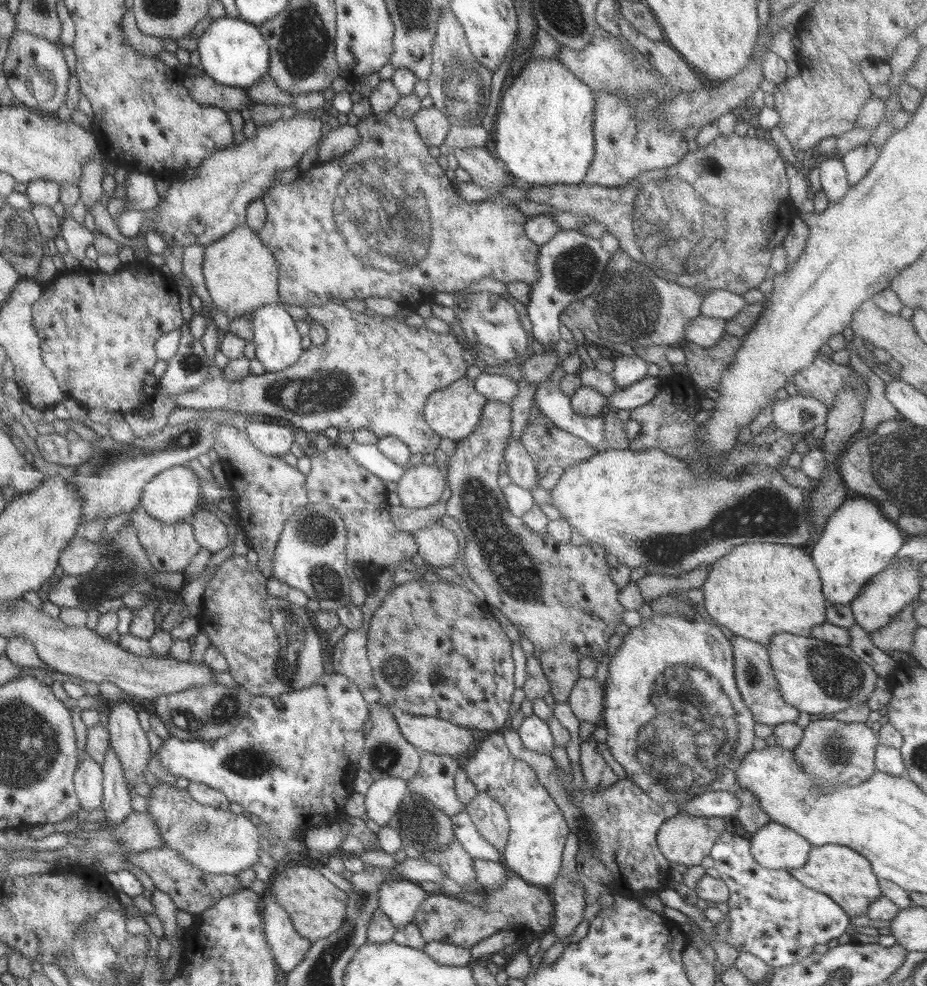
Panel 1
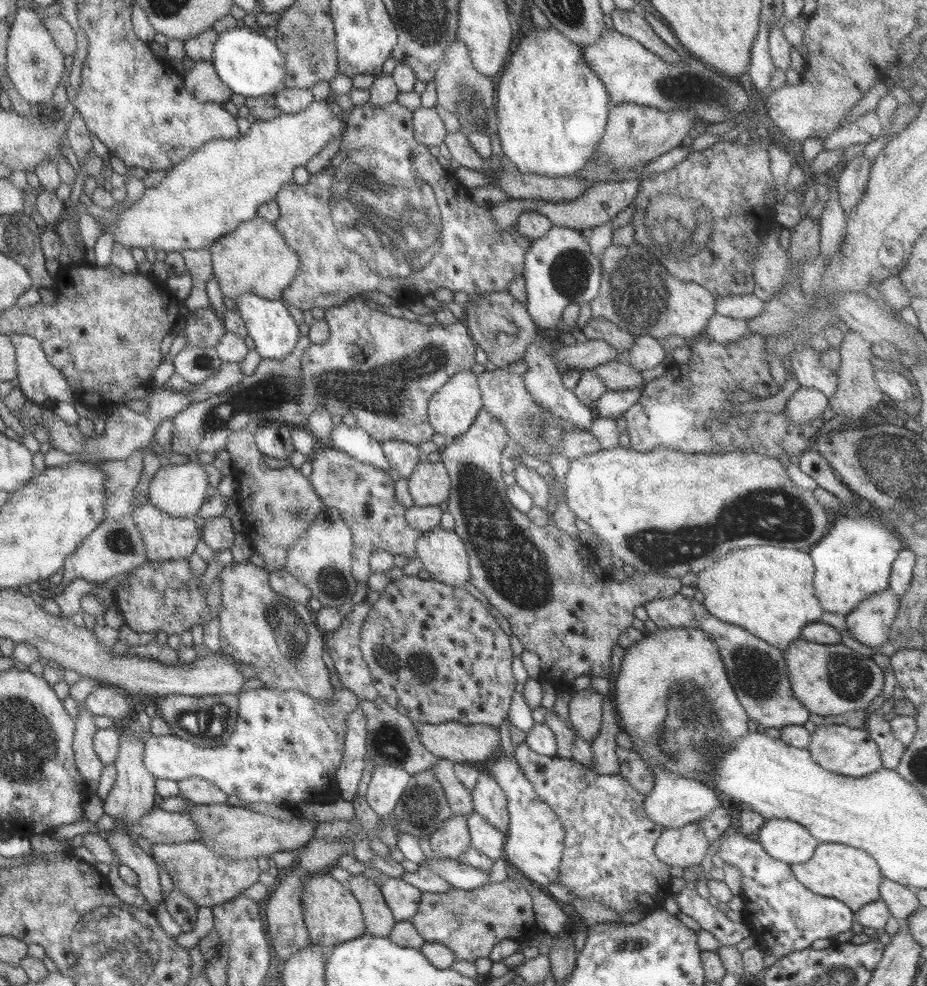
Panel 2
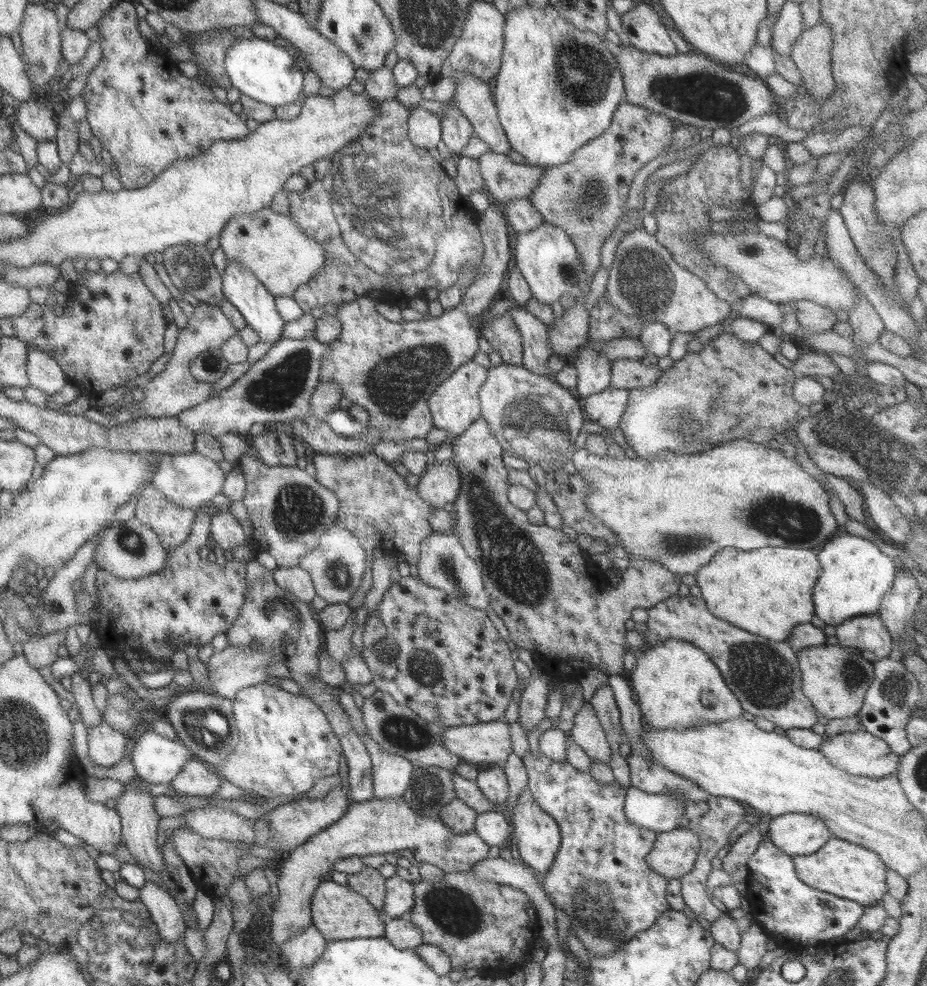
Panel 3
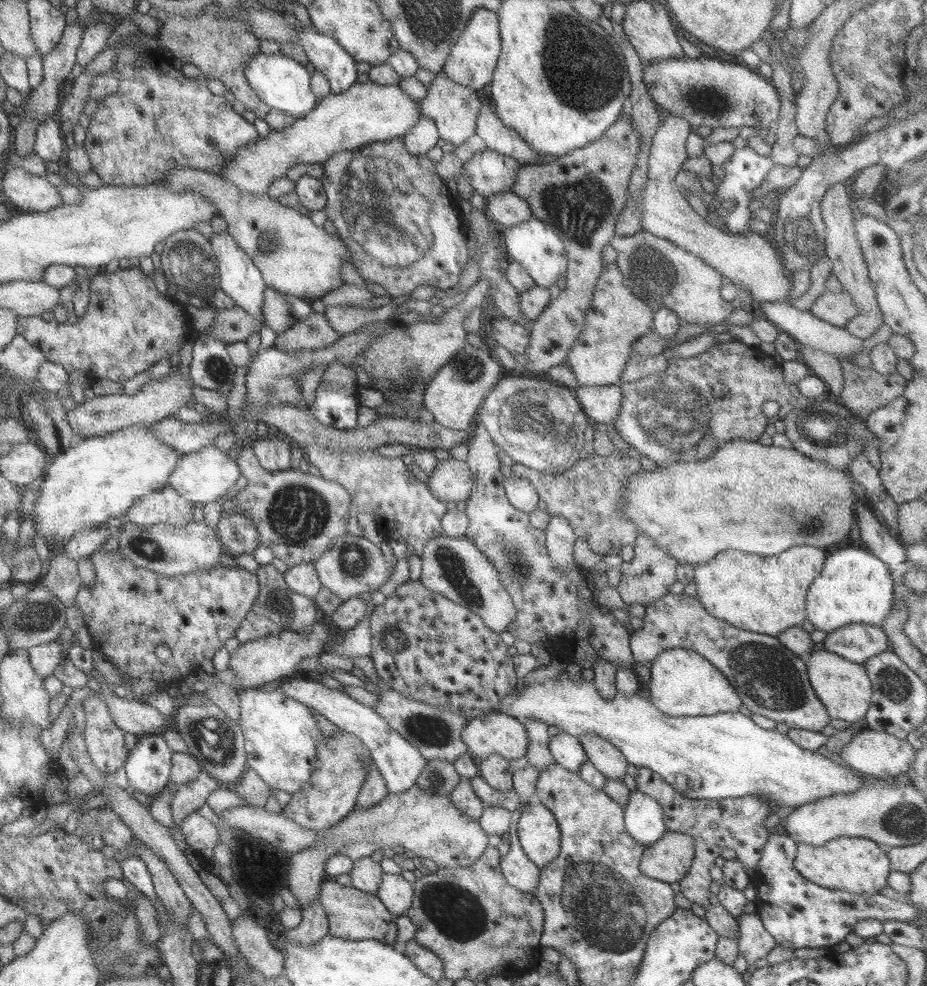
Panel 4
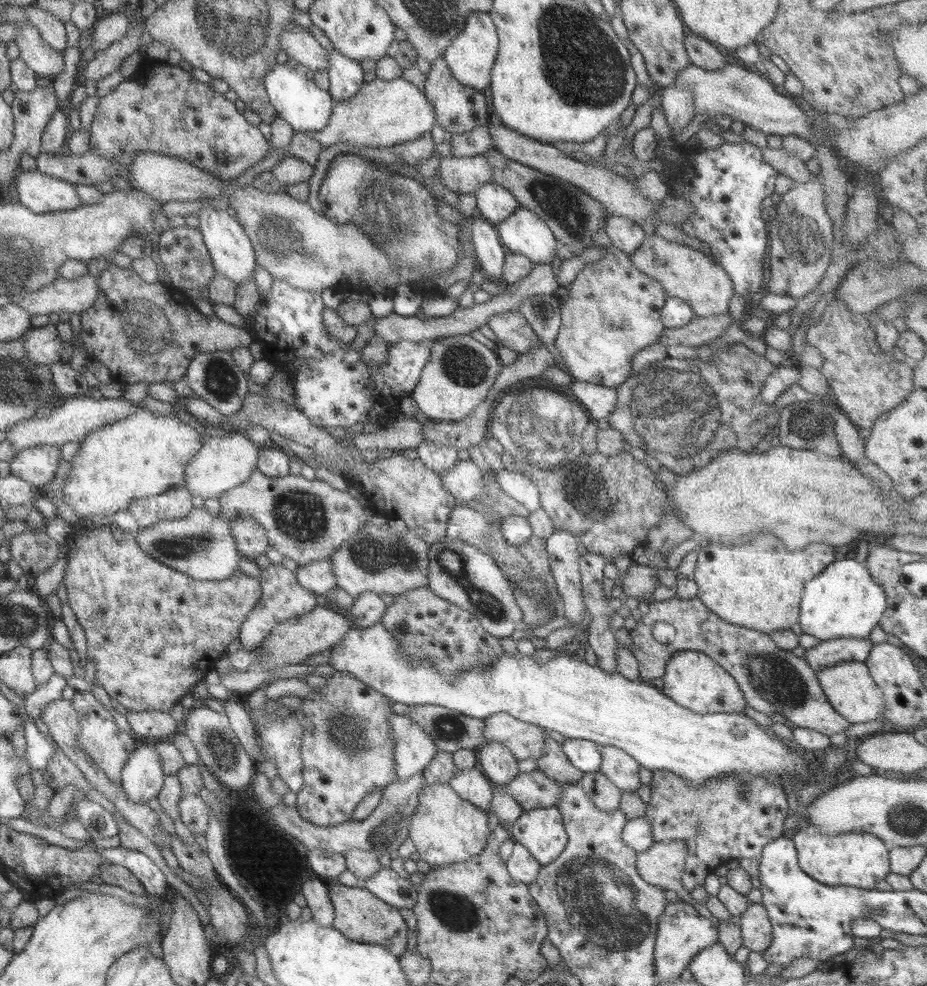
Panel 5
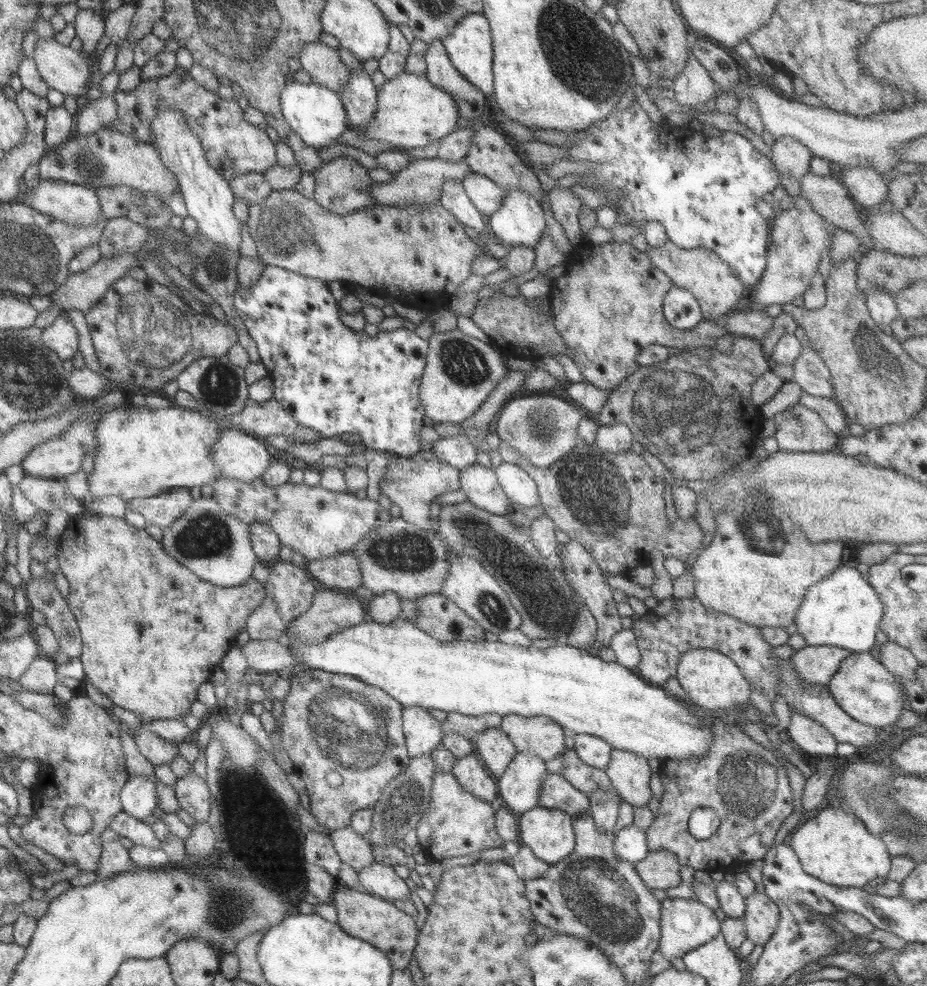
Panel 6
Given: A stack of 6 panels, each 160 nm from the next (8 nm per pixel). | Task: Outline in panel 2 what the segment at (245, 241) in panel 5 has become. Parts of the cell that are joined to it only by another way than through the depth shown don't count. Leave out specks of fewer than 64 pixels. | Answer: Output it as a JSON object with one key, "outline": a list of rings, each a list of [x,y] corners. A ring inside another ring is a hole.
{"outline":[[[245,292],[234,298],[238,312],[244,319],[248,334],[254,340],[255,349],[263,360],[282,360],[298,346],[300,332],[298,324],[282,300],[268,300],[256,293]]]}

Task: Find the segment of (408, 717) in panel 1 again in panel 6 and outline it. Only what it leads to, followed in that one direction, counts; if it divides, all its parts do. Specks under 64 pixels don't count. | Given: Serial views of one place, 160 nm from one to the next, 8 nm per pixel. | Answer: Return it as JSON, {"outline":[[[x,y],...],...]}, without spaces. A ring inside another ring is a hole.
{"outline":[[[510,714],[502,720],[501,729],[514,743],[517,752],[531,752],[546,761],[558,758],[567,749],[564,745],[568,734],[566,728],[544,716],[524,718]]]}

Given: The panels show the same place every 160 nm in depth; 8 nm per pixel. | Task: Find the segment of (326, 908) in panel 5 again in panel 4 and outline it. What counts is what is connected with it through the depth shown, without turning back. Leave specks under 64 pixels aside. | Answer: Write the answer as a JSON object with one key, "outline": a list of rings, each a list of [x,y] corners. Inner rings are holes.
{"outline":[[[319,899],[302,907],[302,920],[298,927],[286,929],[286,940],[290,944],[314,944],[328,933],[328,917]]]}

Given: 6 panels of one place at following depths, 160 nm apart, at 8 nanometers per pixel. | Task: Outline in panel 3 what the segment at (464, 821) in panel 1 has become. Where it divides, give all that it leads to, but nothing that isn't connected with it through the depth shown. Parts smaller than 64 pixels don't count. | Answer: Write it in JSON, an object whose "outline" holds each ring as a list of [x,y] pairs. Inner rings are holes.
{"outline":[[[483,812],[477,814],[474,831],[489,847],[503,848],[509,843],[512,825],[505,812]]]}

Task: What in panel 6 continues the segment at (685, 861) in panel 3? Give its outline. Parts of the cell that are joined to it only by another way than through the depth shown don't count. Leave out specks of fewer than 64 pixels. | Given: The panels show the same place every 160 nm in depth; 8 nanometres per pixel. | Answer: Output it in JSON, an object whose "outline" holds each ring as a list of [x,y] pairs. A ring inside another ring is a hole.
{"outline":[[[668,850],[649,852],[646,859],[635,862],[633,865],[648,888],[667,891],[680,886],[682,865]]]}

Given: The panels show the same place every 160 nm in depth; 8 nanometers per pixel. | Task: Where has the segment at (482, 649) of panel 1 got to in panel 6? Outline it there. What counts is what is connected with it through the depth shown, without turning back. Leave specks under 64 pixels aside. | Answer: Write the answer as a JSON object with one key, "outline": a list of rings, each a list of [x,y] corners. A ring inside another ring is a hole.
{"outline":[[[428,594],[415,601],[418,614],[410,621],[428,636],[443,642],[485,640],[485,631],[452,600]]]}

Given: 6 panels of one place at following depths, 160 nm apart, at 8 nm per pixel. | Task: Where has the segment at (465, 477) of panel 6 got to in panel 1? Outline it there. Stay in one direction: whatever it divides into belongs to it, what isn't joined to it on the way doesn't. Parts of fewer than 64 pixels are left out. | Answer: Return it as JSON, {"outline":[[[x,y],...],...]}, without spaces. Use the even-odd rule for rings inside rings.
{"outline":[[[437,465],[409,466],[402,478],[393,485],[400,498],[400,504],[406,508],[426,508],[440,501],[444,492],[445,469]]]}

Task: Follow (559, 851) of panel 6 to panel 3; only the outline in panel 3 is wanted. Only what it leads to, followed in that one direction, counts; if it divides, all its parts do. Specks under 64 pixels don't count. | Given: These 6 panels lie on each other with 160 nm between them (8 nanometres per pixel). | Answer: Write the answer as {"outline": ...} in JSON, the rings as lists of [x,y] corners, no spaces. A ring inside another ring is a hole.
{"outline":[[[529,788],[522,791],[512,808],[510,823],[514,825],[514,836],[517,838],[518,852],[522,860],[534,870],[546,873],[561,846],[561,832],[559,824],[534,800]]]}

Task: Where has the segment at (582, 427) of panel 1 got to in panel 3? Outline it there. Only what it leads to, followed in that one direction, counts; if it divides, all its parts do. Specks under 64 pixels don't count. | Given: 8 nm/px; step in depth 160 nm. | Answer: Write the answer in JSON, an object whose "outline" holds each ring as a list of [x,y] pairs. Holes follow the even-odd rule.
{"outline":[[[515,304],[509,311],[523,338],[521,365],[529,372],[554,380],[546,367],[550,356],[553,355],[547,339],[548,326],[526,310],[524,305]]]}

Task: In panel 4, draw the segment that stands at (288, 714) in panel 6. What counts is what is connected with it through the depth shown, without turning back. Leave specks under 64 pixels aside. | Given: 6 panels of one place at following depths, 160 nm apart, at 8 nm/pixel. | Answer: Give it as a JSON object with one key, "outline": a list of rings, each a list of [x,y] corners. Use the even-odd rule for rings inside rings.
{"outline":[[[338,730],[334,737],[324,737],[319,743],[318,763],[306,787],[292,795],[283,809],[288,820],[314,832],[334,827],[358,805],[359,792],[366,782],[367,764],[372,761],[370,748],[355,733]]]}

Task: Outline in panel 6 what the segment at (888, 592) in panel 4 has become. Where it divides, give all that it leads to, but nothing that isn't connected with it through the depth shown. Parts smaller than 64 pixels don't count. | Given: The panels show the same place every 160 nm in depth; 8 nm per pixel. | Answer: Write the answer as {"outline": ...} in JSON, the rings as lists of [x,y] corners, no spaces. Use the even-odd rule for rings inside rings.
{"outline":[[[840,565],[832,575],[812,584],[800,602],[794,624],[808,646],[832,646],[851,653],[867,652],[876,644],[876,633],[884,615],[878,592],[867,582],[865,575],[852,566]]]}

